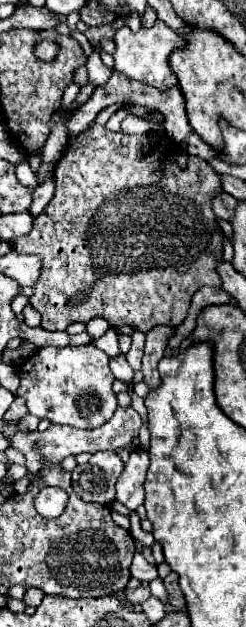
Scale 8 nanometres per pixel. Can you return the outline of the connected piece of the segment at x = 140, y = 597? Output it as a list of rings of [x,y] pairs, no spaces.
[[[139,586],[137,590],[125,590],[125,598],[127,598],[131,604],[143,604],[149,596],[151,596],[151,592],[149,592],[147,586]]]

